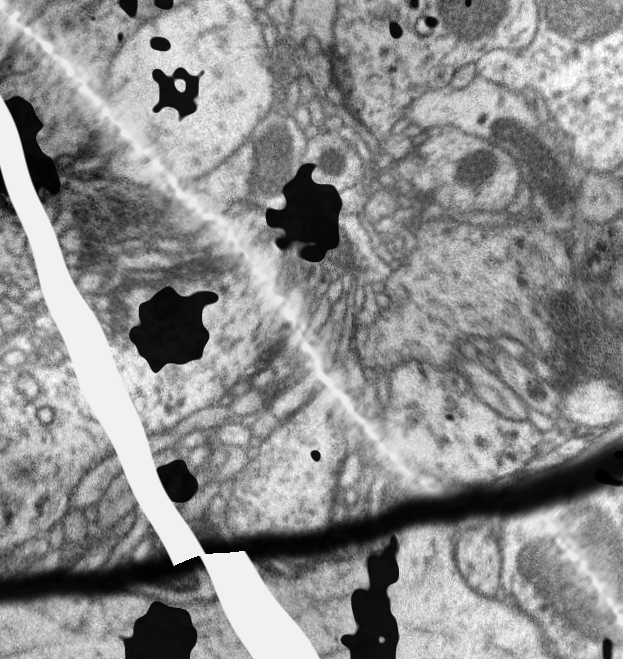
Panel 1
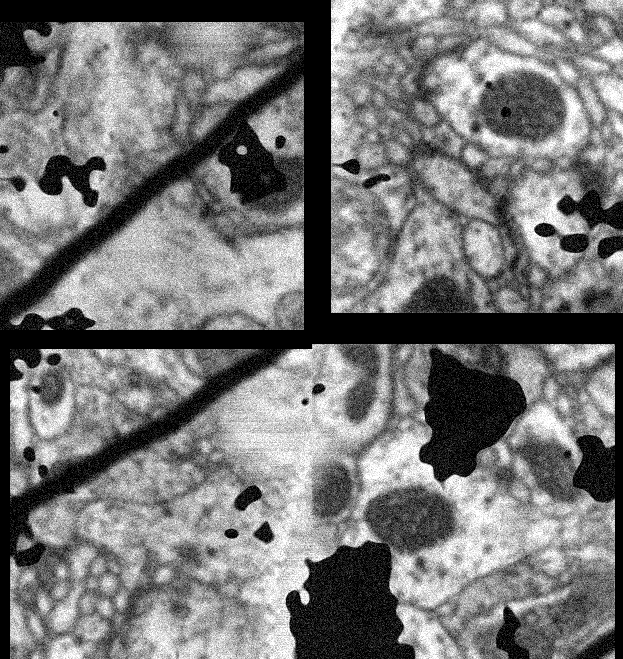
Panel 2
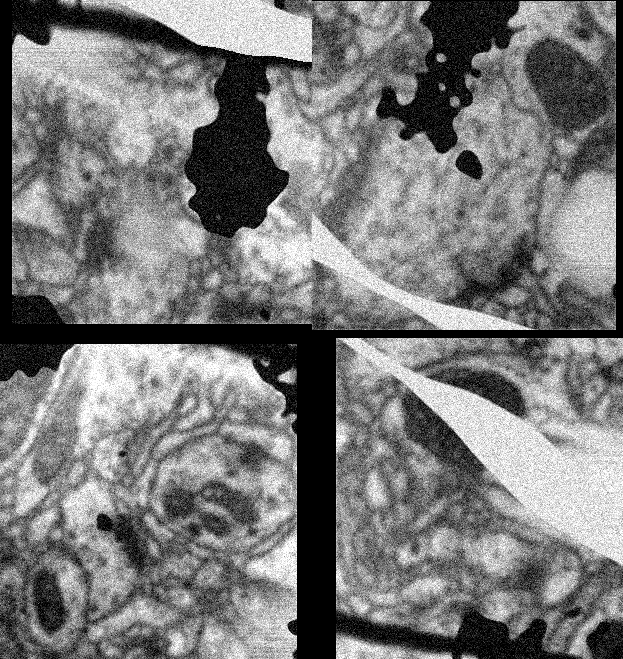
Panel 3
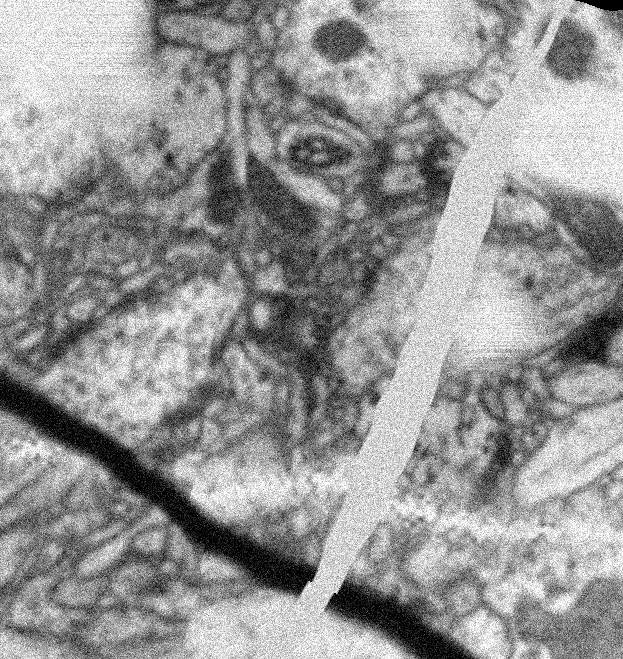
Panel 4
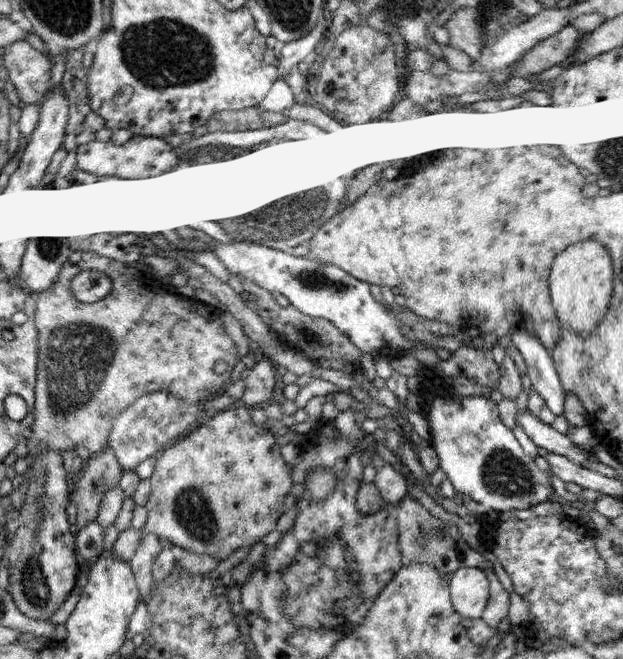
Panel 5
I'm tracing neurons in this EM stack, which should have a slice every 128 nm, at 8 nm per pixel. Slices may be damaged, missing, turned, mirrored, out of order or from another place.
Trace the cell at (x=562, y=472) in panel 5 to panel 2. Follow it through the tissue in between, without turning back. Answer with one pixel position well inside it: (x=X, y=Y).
(x=616, y=93)

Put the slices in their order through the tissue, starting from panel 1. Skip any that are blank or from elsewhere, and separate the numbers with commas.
1, 4, 3, 5, 2

